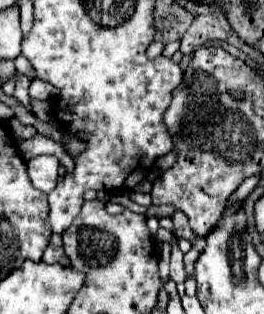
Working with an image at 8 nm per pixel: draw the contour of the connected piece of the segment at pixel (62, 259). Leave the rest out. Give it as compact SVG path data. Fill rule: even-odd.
M51 235L49 239L49 247L45 249L43 253L43 263L57 263L57 265L69 265L67 261L67 255L63 253L63 243L61 243L61 237L55 237Z

